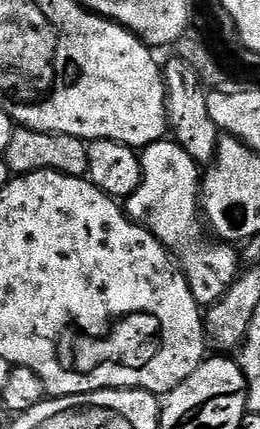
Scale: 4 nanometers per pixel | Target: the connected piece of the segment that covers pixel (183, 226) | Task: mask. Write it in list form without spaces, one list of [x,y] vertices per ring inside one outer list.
[[[170,138],[160,139],[141,149],[140,155],[142,181],[125,201],[125,211],[135,224],[148,229],[162,243],[163,248],[177,257],[199,305],[215,304],[238,279],[240,256],[237,251],[230,249],[233,247],[229,243],[215,242],[213,239],[202,241],[204,224],[200,219],[199,165]]]

